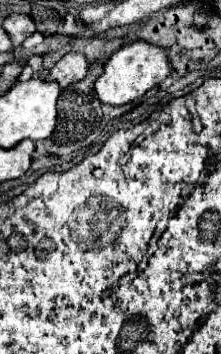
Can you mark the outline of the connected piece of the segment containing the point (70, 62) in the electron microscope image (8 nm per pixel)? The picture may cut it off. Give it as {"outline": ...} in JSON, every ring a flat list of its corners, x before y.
{"outline":[[68,52,54,64,54,68,48,74,48,80,56,80,62,88,66,88,68,84,82,80,86,76,86,70,88,70,88,60,84,58,84,54]]}

